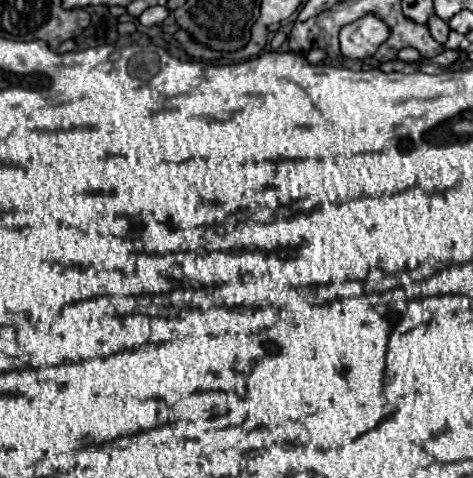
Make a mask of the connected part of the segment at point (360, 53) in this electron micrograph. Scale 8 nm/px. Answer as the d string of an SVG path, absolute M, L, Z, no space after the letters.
M372 14L344 26L340 30L342 56L364 60L370 58L378 46L388 38L388 26Z

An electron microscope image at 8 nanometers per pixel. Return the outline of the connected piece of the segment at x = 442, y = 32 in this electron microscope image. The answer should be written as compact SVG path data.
M432 16L432 18L430 18L430 22L428 22L428 28L430 28L430 34L432 34L432 38L434 38L436 42L444 44L444 42L448 40L450 28L448 28L448 24L446 24L444 20L440 20L438 16Z

